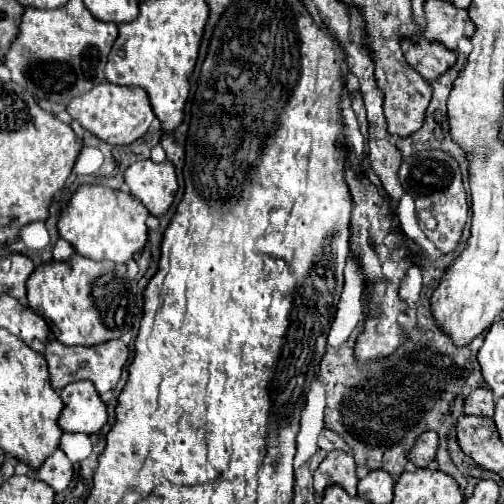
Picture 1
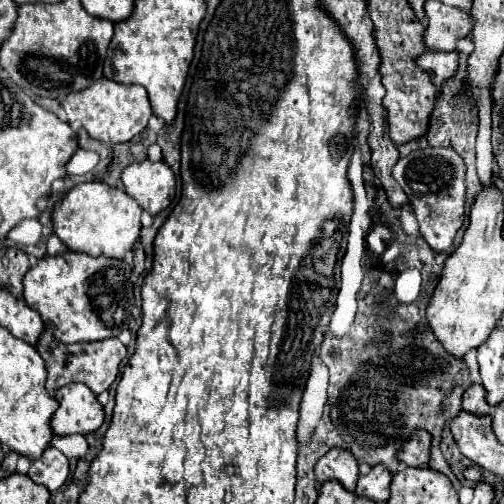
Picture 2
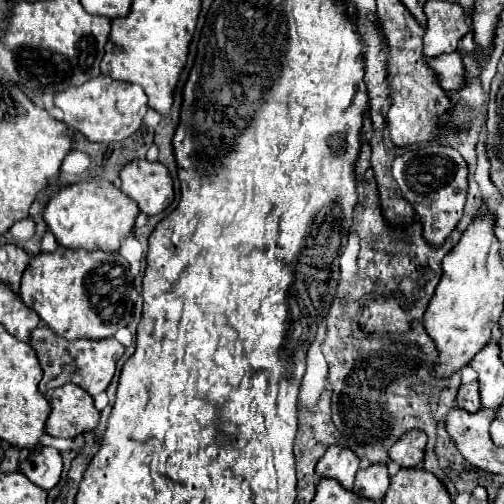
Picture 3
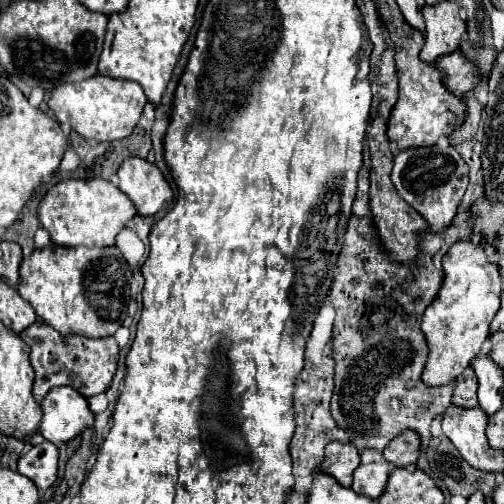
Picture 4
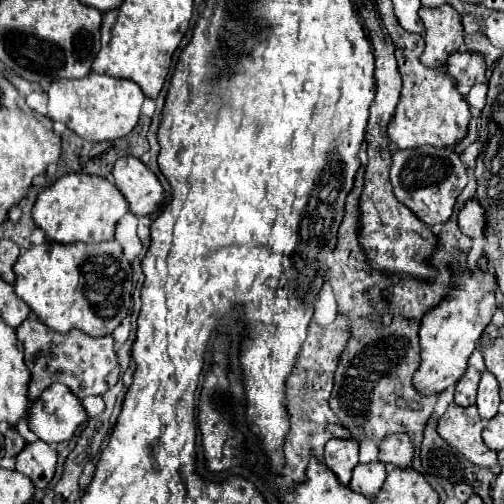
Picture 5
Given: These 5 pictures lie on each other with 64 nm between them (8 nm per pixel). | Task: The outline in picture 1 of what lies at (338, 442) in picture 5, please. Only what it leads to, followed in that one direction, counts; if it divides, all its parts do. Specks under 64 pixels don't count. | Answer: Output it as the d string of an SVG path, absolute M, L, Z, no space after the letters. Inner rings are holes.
M342 450L328 452L328 456L314 472L314 488L318 494L322 494L324 488L332 484L340 484L350 496L356 496L356 484L358 484L356 462L350 454Z

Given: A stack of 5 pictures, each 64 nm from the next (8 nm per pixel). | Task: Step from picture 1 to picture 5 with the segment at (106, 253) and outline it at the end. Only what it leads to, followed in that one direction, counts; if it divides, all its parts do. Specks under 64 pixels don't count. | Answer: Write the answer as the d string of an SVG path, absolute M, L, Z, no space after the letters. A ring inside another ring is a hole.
M72 172L52 182L36 196L32 208L32 218L46 232L46 238L62 244L112 240L114 226L124 214L128 214L128 204L120 190L110 180L84 172Z

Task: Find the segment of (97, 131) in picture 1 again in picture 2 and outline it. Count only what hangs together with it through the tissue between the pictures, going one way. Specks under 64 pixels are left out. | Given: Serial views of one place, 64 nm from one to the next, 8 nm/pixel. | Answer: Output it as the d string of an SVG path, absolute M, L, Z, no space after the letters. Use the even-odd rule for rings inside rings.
M100 78L80 92L70 92L60 104L68 114L68 122L78 120L90 138L110 144L128 142L148 126L148 118L152 116L150 102L142 86L126 86L108 78Z

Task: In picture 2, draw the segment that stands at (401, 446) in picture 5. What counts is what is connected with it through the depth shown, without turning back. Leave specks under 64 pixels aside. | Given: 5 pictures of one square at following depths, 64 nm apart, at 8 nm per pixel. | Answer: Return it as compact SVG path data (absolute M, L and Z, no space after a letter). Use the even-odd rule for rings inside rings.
M424 430L412 432L412 436L402 444L398 450L398 460L412 468L424 468L428 466L428 454L430 454L430 434Z

